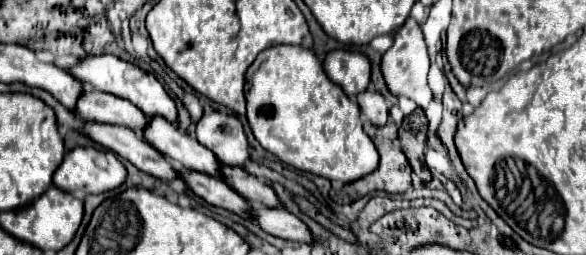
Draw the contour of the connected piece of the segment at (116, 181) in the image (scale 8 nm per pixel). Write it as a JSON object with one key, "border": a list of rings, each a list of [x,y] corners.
{"border":[[[76,147],[68,151],[54,173],[54,185],[82,200],[87,195],[120,187],[126,179],[124,163],[112,151],[106,151],[106,165],[100,167],[96,163],[100,155],[102,151],[94,147]]]}

